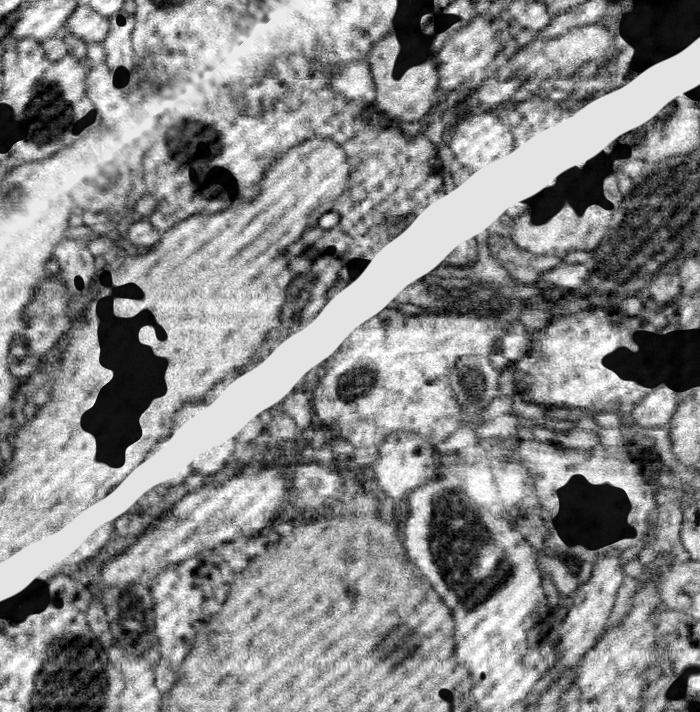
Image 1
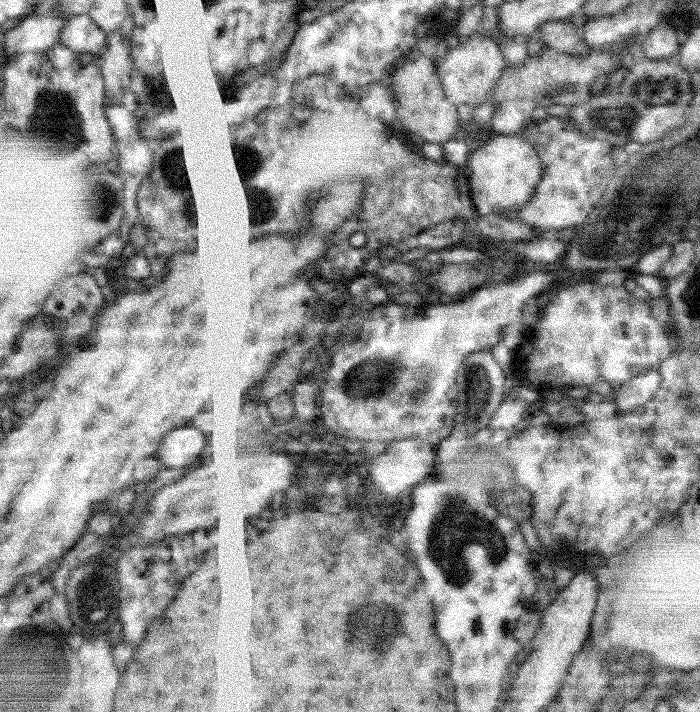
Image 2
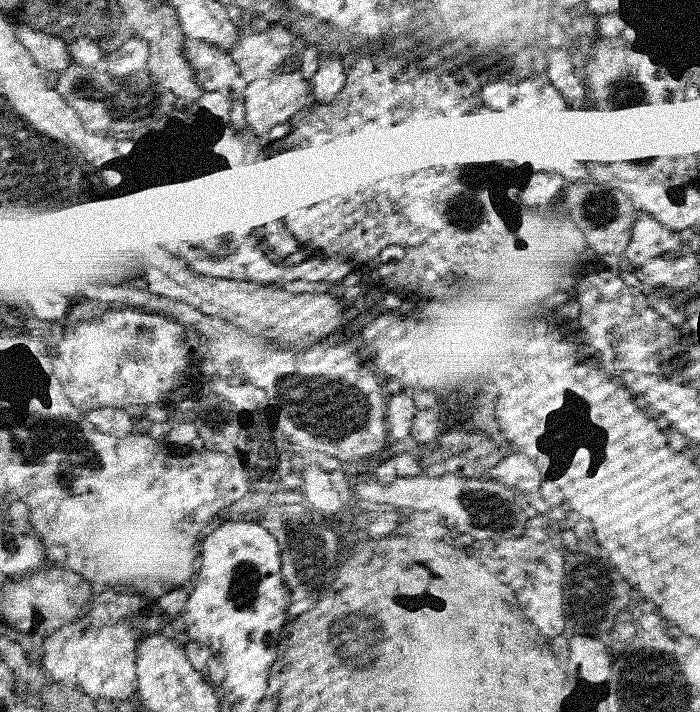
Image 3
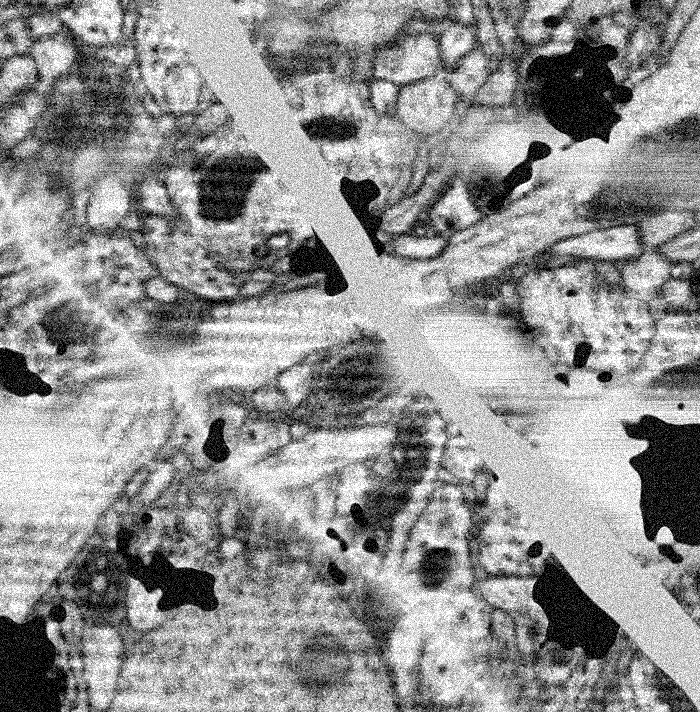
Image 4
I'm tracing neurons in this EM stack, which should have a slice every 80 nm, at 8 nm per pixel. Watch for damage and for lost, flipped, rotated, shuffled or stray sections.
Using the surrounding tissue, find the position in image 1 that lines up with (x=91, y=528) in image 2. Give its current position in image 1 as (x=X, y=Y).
(x=121, y=528)

